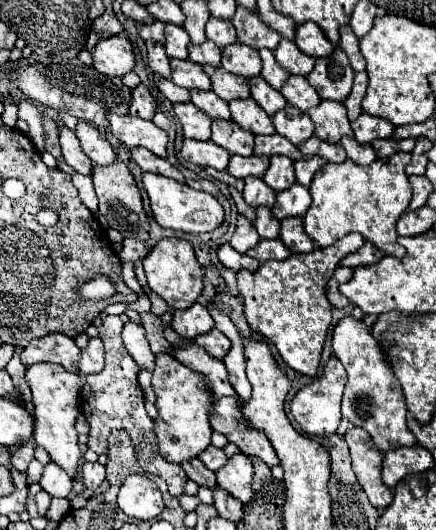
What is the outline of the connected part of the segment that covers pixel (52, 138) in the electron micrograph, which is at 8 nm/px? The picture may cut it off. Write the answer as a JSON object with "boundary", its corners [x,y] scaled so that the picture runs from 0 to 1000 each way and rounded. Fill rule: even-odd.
{"boundary":[[[99,221],[99,240],[103,240],[103,281],[108,281],[117,292],[126,292],[126,300],[131,300],[131,308],[135,308],[131,315],[135,315],[140,323],[167,330],[172,323],[149,308],[149,300],[144,300],[144,292],[140,292],[140,281],[135,281],[135,243],[131,243],[131,232],[117,228],[112,221]]]}

